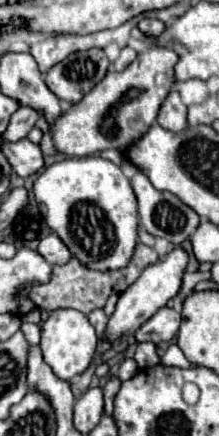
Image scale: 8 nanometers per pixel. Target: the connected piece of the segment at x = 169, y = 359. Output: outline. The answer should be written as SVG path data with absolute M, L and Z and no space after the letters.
M170 344L170 346L168 346L166 354L162 356L162 364L164 364L164 366L176 366L176 368L190 368L190 366L192 366L176 344Z

